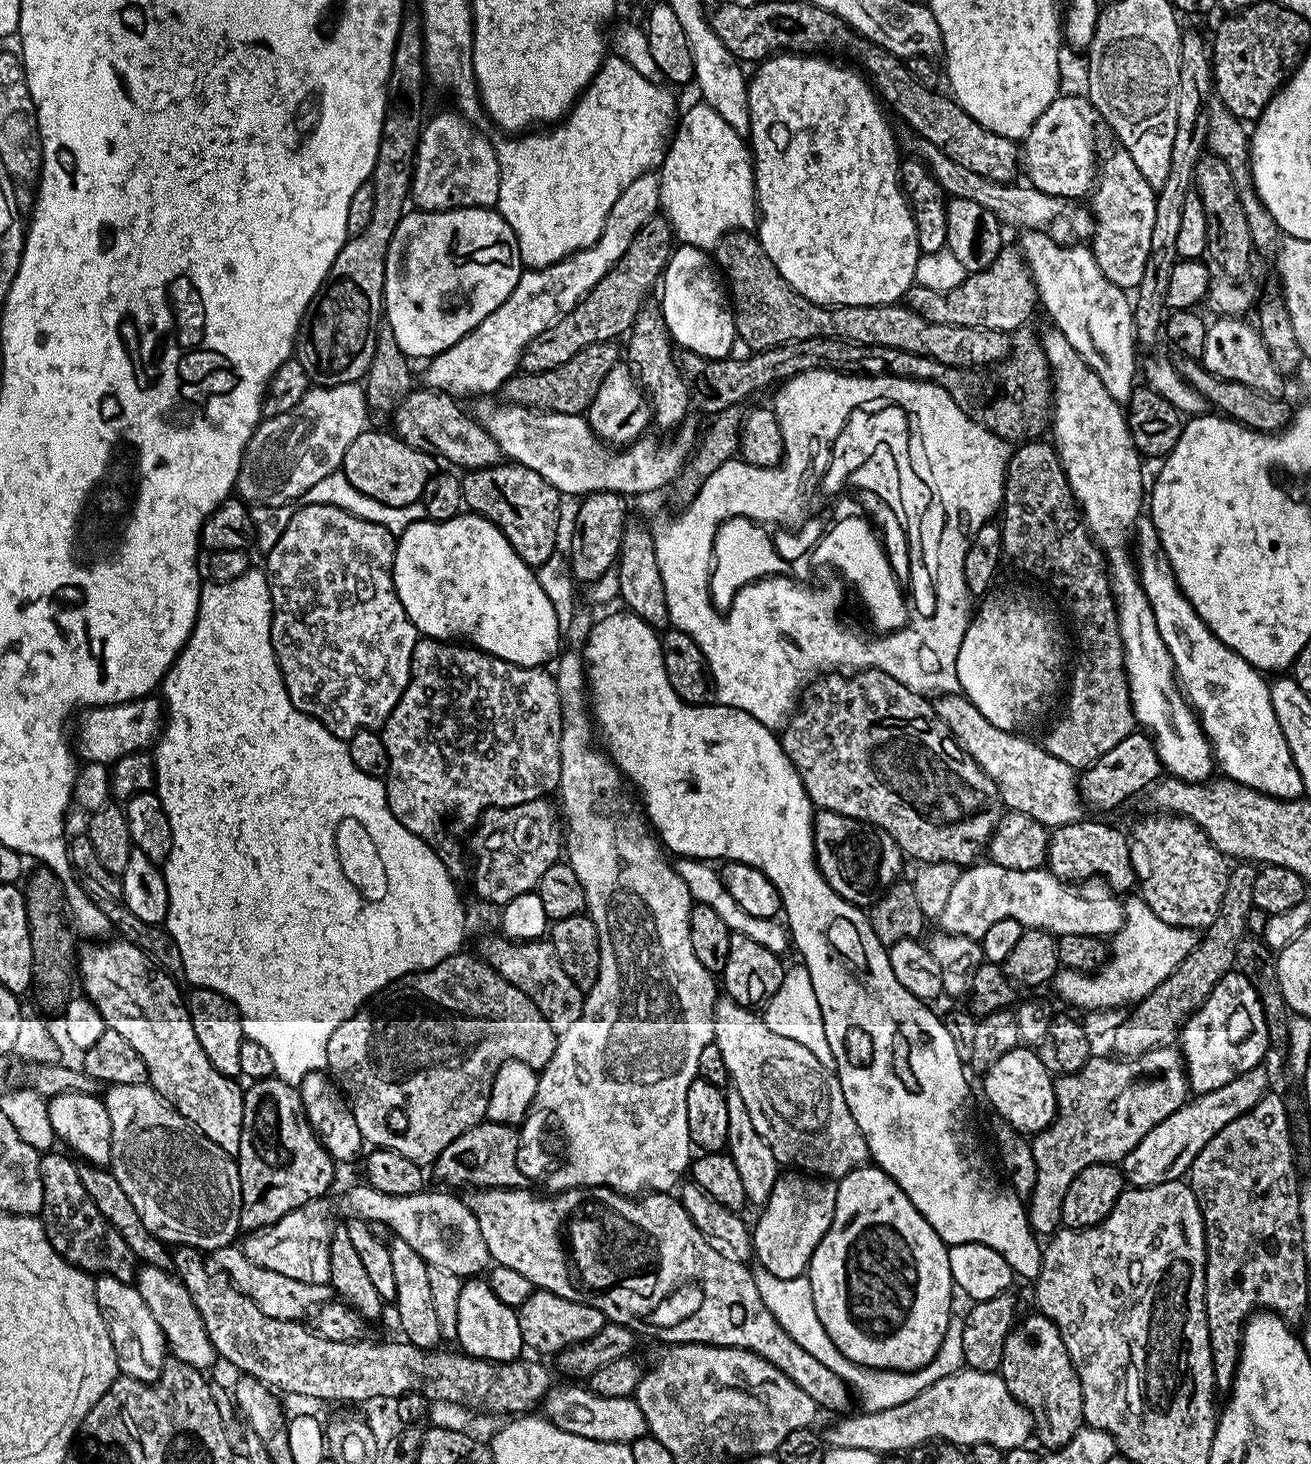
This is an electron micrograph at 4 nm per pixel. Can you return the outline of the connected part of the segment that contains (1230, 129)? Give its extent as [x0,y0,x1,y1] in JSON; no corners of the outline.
[1206,98,1282,253]

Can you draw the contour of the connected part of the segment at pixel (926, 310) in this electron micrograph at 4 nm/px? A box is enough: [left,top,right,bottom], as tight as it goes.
[903,246,1038,334]

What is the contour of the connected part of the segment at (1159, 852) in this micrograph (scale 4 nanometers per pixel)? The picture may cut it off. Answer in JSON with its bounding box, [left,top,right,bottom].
[1128,814,1229,930]

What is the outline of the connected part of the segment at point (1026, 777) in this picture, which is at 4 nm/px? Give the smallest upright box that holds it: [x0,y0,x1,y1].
[934,694,1086,830]

